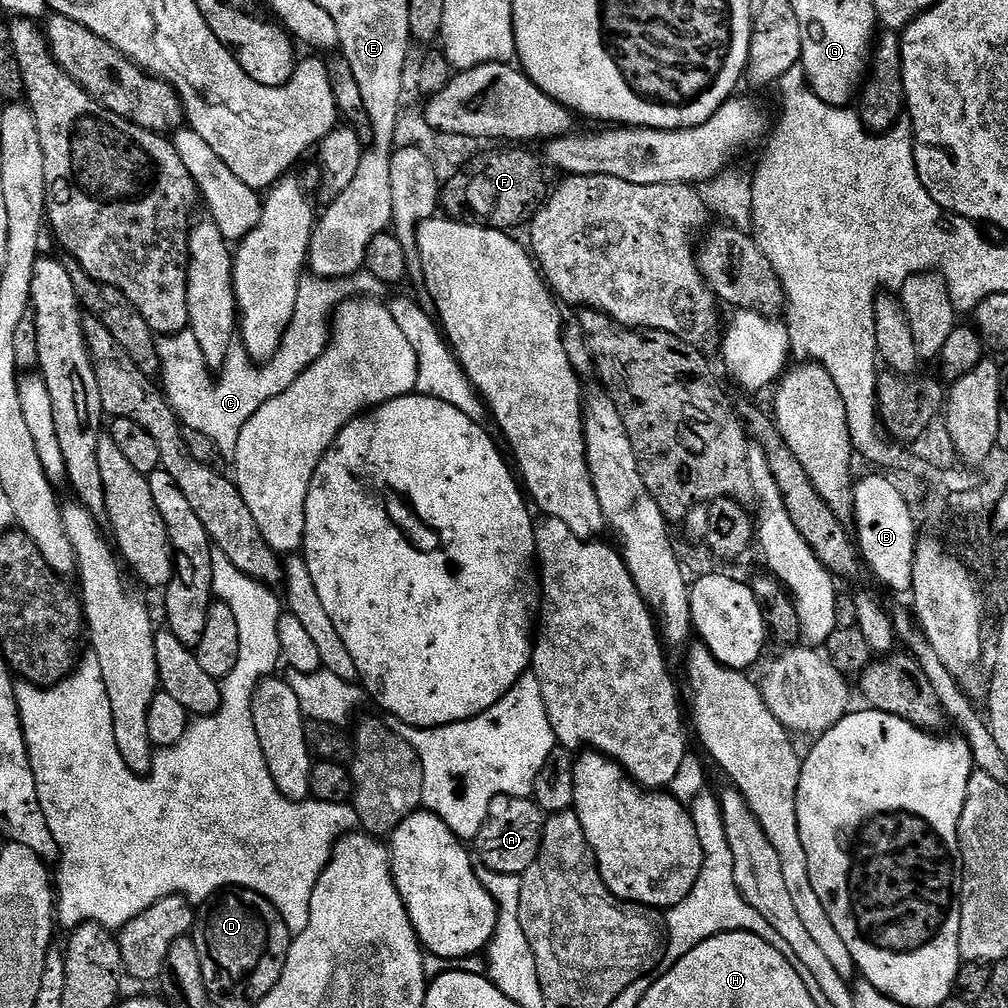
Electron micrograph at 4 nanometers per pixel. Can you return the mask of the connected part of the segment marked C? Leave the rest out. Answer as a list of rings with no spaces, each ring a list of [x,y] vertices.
[[[315,274],[301,279],[292,324],[286,330],[274,358],[257,363],[248,357],[243,343],[233,343],[217,380],[212,377],[215,375],[206,358],[202,358],[202,346],[198,346],[198,338],[194,338],[191,330],[175,332],[173,336],[160,336],[158,354],[162,391],[176,411],[180,423],[187,430],[198,430],[206,434],[206,438],[214,438],[225,458],[235,457],[242,426],[246,426],[246,422],[258,414],[267,400],[278,398],[282,390],[290,390],[297,378],[314,362],[318,362],[318,358],[322,358],[330,339],[332,317],[345,296],[340,286],[334,286],[331,280]]]

